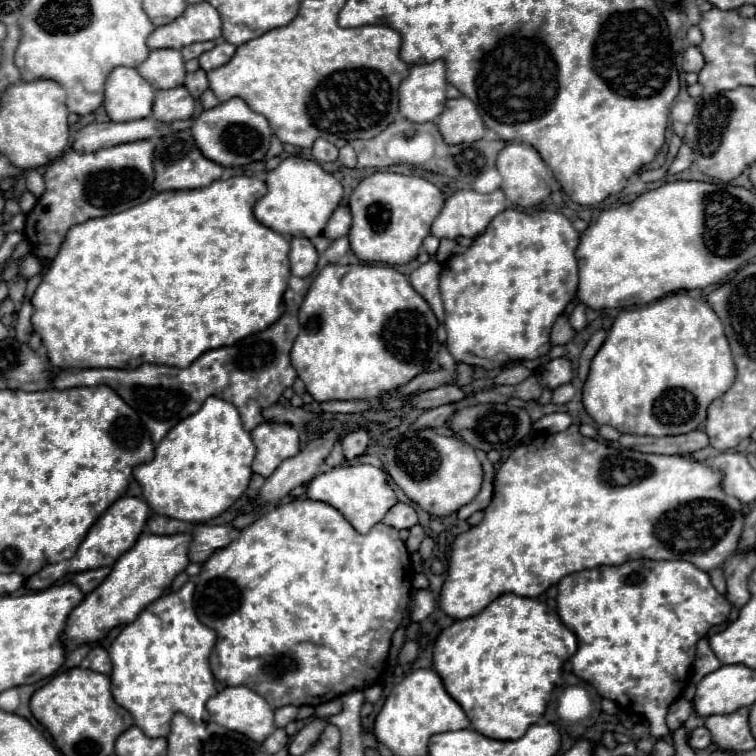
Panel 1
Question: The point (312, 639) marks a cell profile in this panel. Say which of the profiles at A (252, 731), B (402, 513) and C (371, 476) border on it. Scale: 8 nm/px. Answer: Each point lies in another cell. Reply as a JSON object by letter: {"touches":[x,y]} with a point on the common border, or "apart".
{"A":{"touches":[252,690]},"B":{"touches":[389,526]},"C":{"touches":[342,515]}}

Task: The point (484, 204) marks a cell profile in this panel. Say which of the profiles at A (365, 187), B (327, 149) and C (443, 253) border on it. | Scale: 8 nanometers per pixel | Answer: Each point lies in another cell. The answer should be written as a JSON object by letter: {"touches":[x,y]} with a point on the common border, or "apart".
{"A":{"touches":[433,222]},"B":"apart","C":{"touches":[448,238]}}

